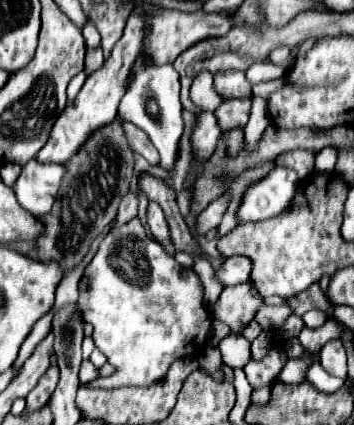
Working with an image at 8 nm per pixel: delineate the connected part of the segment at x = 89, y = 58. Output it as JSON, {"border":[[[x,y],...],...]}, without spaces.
{"border":[[[89,48],[87,50],[87,56],[85,56],[85,74],[89,76],[91,72],[95,72],[97,68],[101,68],[105,62],[103,58],[103,52],[99,48]]]}

